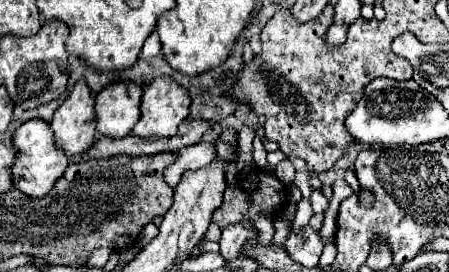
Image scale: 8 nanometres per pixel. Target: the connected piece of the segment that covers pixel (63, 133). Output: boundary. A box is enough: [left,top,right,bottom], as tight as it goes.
[50,80,94,160]

